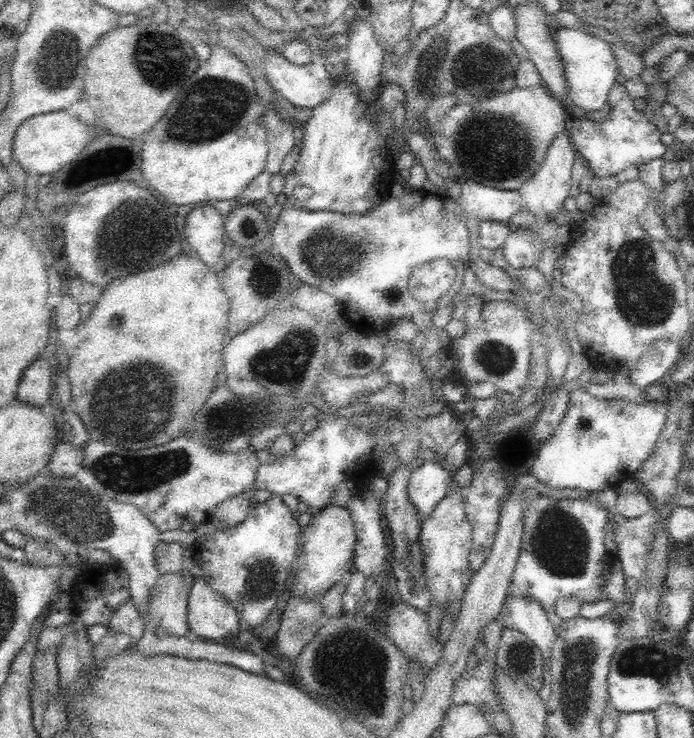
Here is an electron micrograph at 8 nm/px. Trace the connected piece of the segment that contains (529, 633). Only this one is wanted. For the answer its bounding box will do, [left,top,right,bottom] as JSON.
[498,594,557,669]

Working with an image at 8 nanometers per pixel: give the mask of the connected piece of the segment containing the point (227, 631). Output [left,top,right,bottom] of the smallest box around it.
[187,577,240,640]

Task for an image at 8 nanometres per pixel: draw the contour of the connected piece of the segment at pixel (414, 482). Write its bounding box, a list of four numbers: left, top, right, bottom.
[408,460,451,521]

